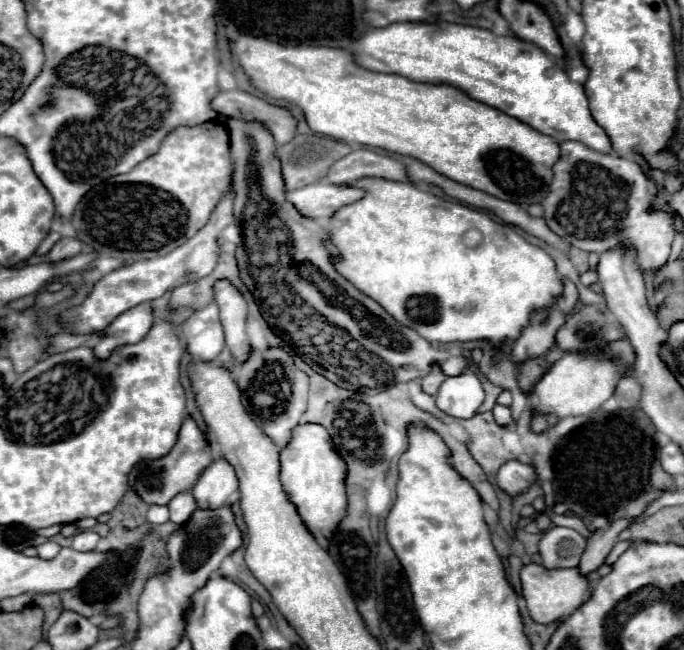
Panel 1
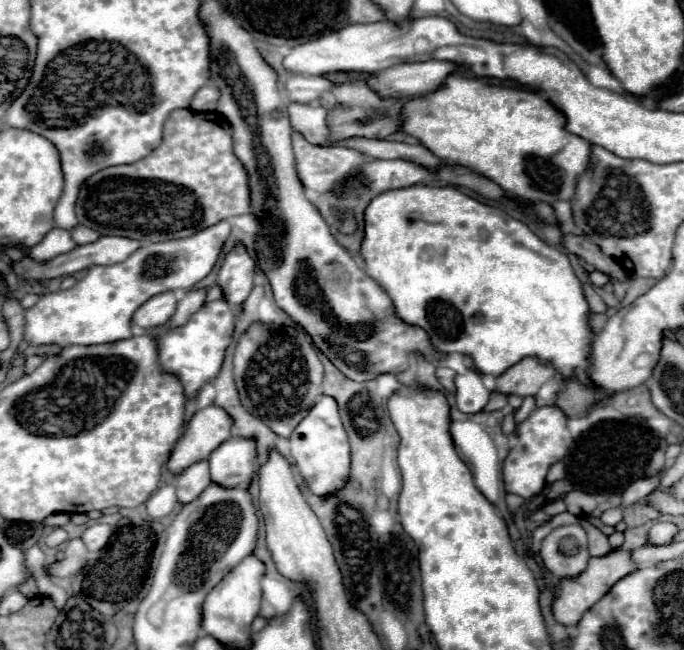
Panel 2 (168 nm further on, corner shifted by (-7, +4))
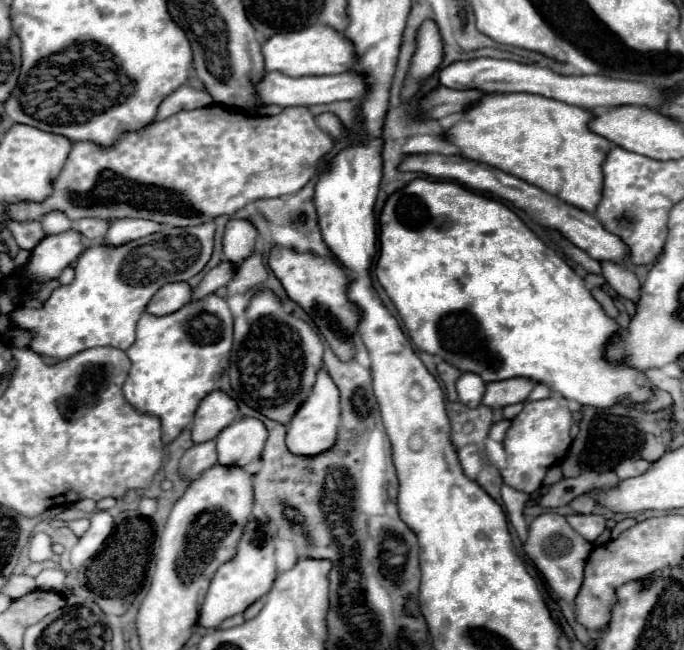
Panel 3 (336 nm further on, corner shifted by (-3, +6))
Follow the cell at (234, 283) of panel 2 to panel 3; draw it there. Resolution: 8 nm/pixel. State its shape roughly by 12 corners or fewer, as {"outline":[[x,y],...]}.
{"outline":[[249,219],[225,225],[223,257],[241,265],[259,233]]}

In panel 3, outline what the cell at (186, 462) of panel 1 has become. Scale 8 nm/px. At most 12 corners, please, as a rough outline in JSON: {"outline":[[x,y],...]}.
{"outline":[[211,391],[193,421],[193,441],[215,439],[239,415],[237,401]]}

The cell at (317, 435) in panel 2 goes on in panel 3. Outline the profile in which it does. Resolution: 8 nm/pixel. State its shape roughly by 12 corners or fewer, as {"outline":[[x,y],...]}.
{"outline":[[317,373],[311,395],[287,425],[295,455],[335,445],[339,389]]}

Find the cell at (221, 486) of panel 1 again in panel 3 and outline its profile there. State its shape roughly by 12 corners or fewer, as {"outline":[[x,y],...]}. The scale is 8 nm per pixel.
{"outline":[[241,417],[217,437],[223,465],[249,465],[267,439],[263,421]]}

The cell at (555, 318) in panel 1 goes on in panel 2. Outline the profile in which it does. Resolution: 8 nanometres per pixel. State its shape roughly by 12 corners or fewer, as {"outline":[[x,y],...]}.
{"outline":[[523,357],[497,377],[507,395],[537,395],[557,371],[537,357]]}

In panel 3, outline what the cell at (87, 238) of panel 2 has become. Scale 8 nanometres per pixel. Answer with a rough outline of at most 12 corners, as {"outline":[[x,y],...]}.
{"outline":[[79,219],[75,229],[91,241],[105,239],[113,219]]}

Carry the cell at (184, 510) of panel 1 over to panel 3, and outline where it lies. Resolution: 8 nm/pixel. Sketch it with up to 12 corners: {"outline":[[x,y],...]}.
{"outline":[[215,439],[193,445],[181,459],[181,477],[197,479],[217,463]]}

